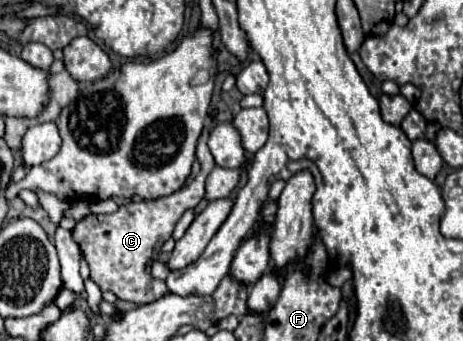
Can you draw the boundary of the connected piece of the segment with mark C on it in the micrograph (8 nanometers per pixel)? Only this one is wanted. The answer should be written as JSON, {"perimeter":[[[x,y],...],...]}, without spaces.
{"perimeter":[[[205,126],[196,146],[196,159],[201,165],[201,170],[179,192],[173,192],[171,196],[163,196],[153,202],[147,202],[147,200],[129,202],[121,206],[115,214],[91,214],[73,226],[71,236],[79,244],[79,250],[89,264],[91,280],[101,290],[109,290],[119,300],[127,300],[137,306],[151,304],[171,294],[163,280],[151,280],[149,264],[157,258],[163,242],[171,238],[175,222],[181,218],[181,214],[197,206],[205,194],[205,178],[215,167],[207,146],[209,132],[211,132],[211,126]]]}

